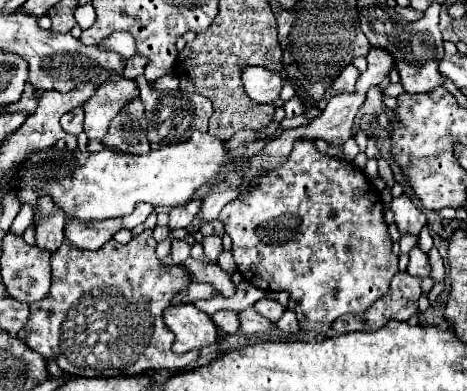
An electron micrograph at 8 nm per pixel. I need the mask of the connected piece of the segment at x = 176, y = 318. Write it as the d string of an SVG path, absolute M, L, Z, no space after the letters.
M170 305L164 311L166 327L176 335L172 345L174 353L186 353L212 345L218 337L214 321L194 305Z

